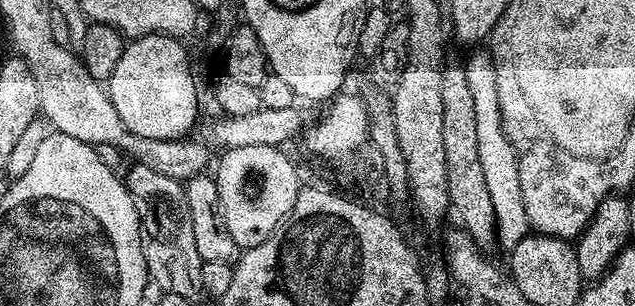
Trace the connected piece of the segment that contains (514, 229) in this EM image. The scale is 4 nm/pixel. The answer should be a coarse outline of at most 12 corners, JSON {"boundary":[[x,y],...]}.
{"boundary":[[490,56],[465,61],[498,248],[528,236]]}

